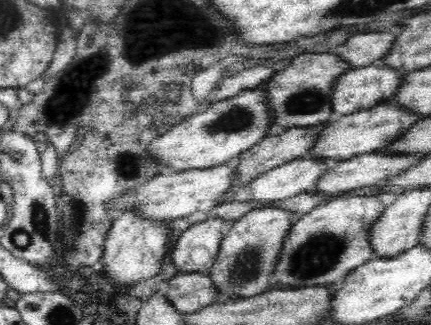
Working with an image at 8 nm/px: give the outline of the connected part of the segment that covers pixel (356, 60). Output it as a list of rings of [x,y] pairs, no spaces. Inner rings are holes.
[[[357,30],[345,43],[334,49],[334,54],[352,68],[366,67],[380,61],[394,41],[392,34]]]

